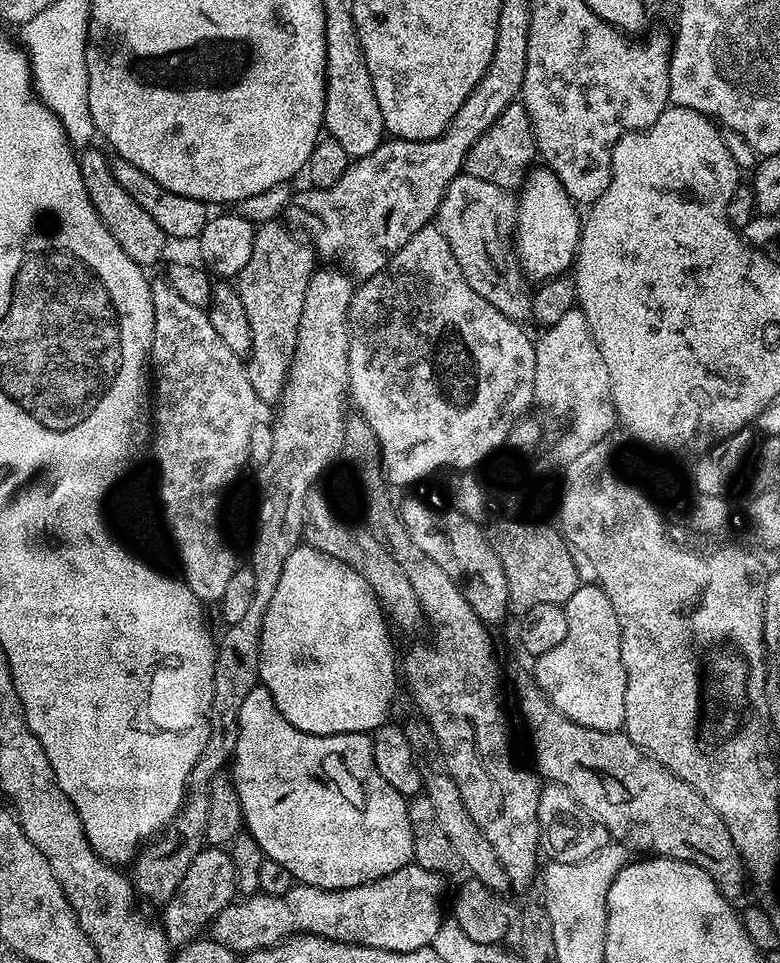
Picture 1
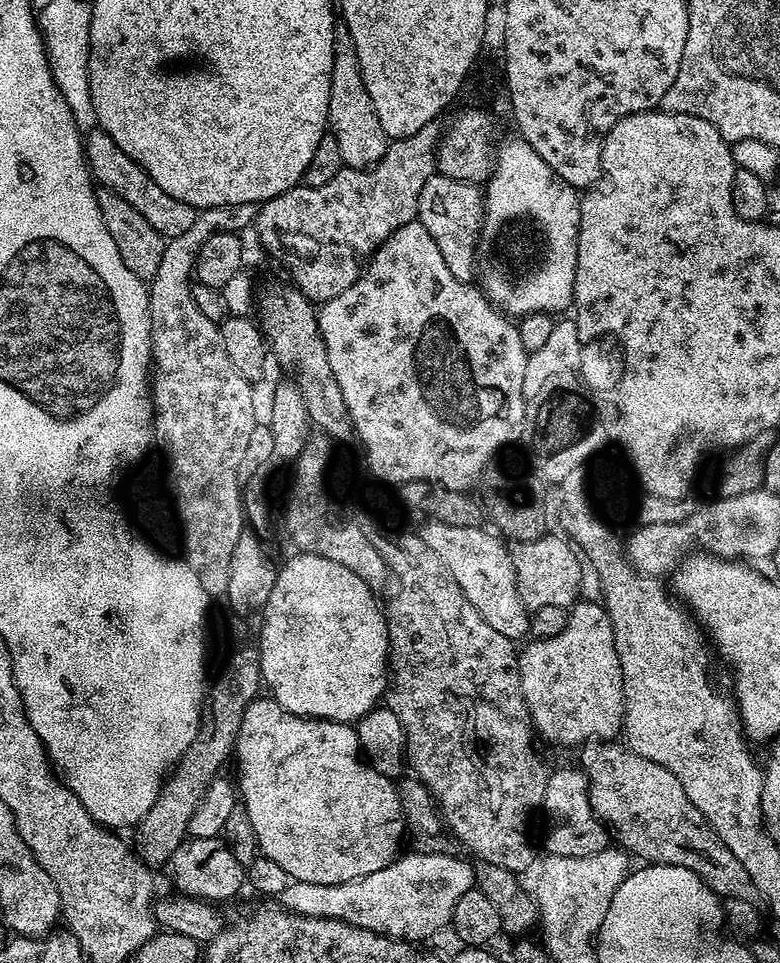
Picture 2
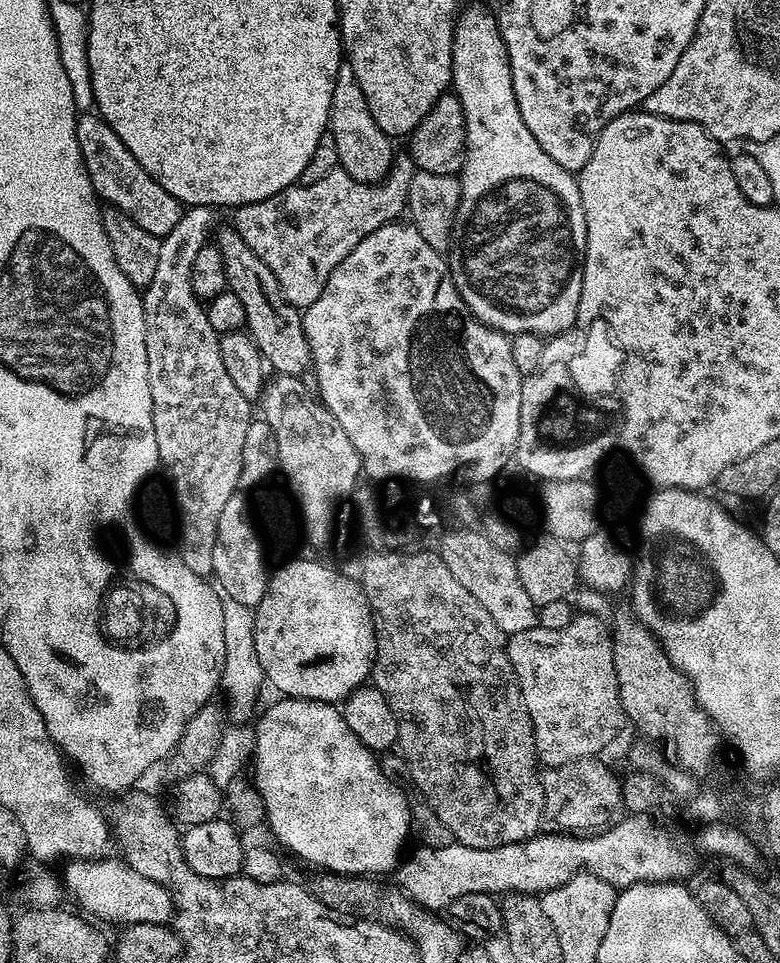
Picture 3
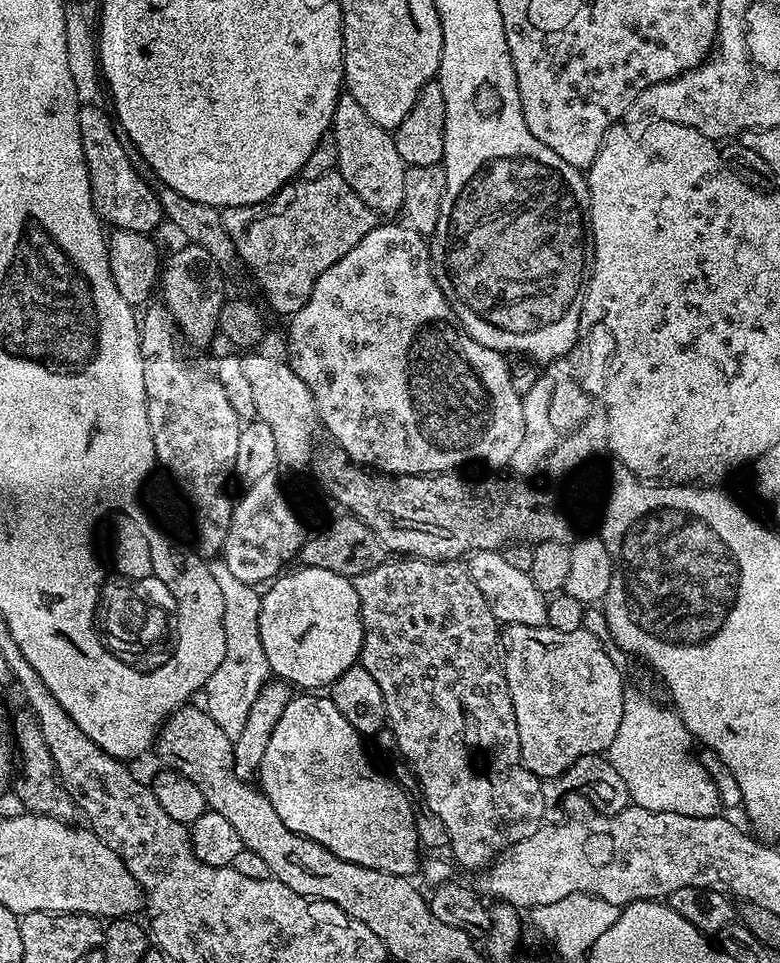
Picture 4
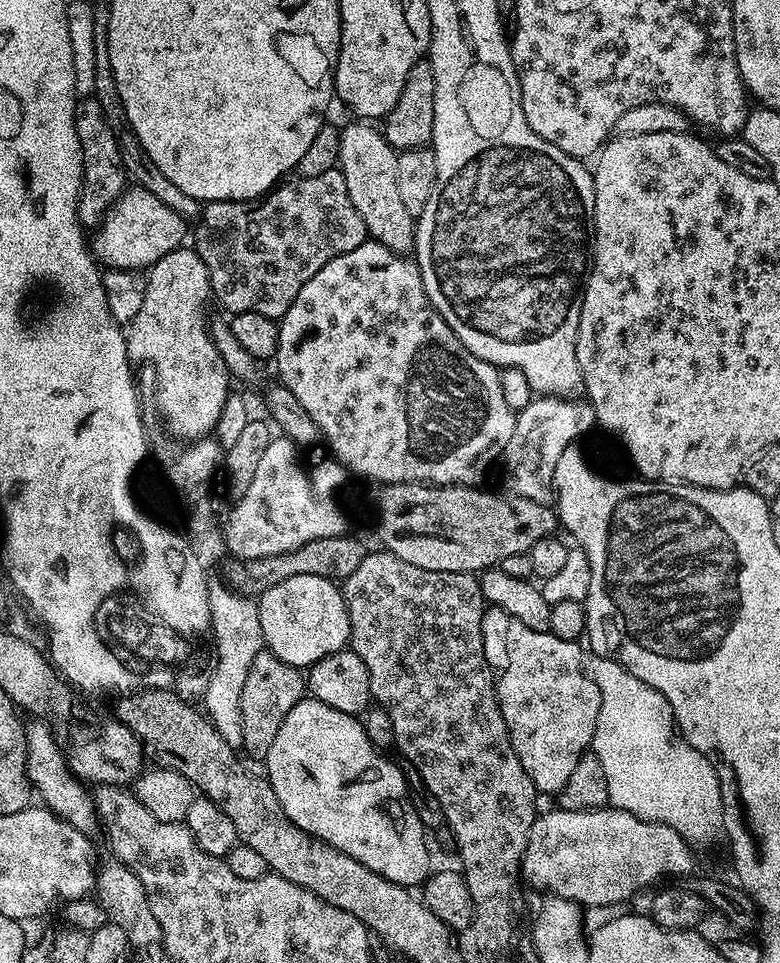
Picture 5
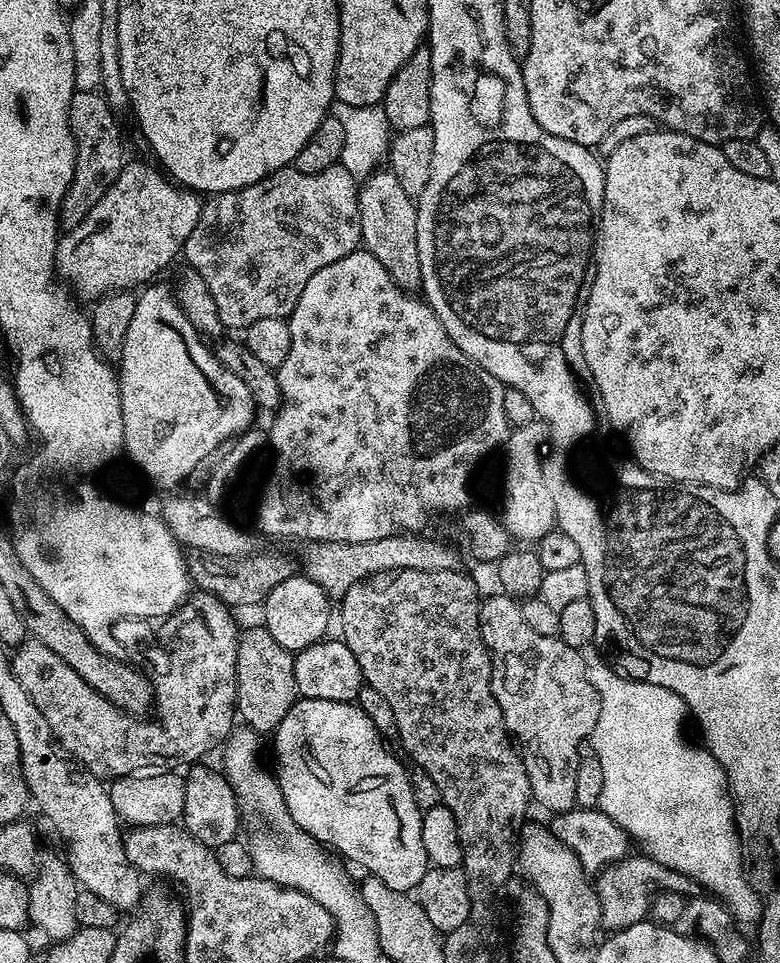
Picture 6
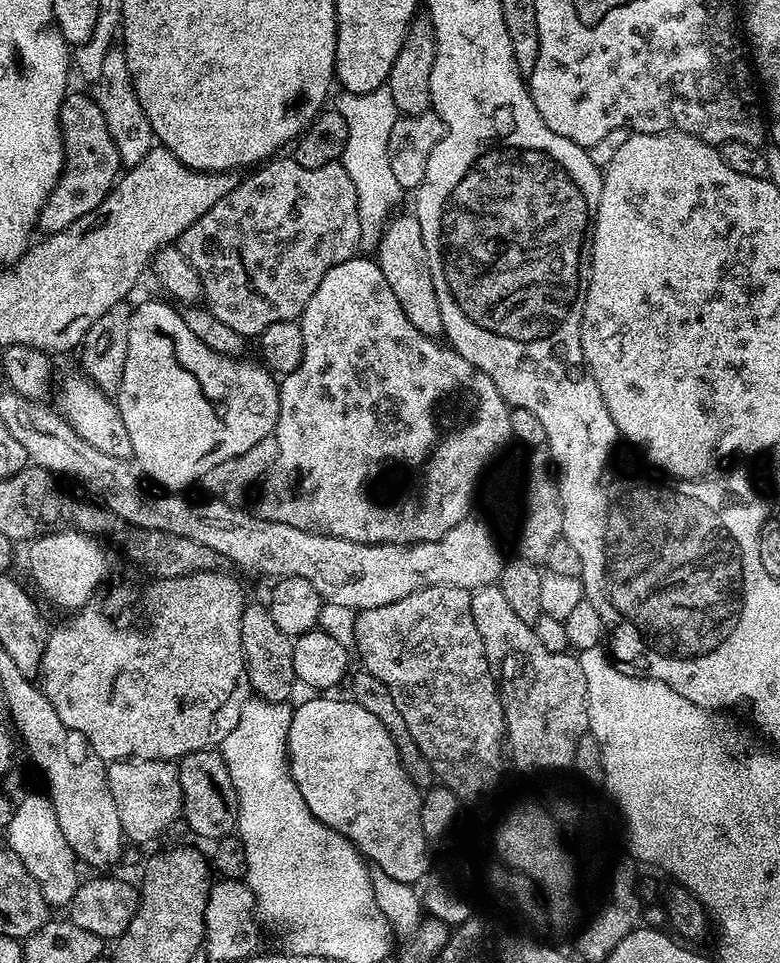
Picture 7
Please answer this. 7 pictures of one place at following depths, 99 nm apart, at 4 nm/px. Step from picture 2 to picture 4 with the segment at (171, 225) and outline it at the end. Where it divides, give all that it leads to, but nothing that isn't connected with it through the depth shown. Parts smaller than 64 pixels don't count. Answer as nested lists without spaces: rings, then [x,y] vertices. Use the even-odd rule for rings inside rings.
[[[92,112],[83,117],[80,122],[80,137],[84,139],[84,158],[88,161],[88,177],[92,183],[92,198],[97,205],[104,204],[107,200],[112,200],[117,196],[116,204],[126,211],[132,212],[136,208],[137,225],[148,223],[152,224],[156,219],[161,219],[162,209],[160,202],[156,198],[155,191],[151,187],[147,188],[145,181],[138,178],[138,174],[132,169],[132,164],[128,160],[128,153],[125,145],[120,145],[122,141],[121,133],[118,131],[117,125],[111,119],[107,120],[100,112]],[[112,124],[113,125],[112,125]],[[117,132],[117,133],[116,133]],[[144,183],[144,184],[143,184]],[[132,188],[132,200],[127,200],[128,191]],[[140,223],[140,224],[139,224]]]

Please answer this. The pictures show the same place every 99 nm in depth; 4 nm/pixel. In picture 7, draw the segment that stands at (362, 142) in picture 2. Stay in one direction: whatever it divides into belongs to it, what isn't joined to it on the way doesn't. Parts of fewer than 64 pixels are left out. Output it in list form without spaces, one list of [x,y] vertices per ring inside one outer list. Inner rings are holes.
[[[396,214],[389,219],[380,235],[374,259],[380,265],[383,278],[389,282],[398,304],[414,328],[427,336],[439,337],[443,333],[442,314],[438,307],[438,296],[434,291],[433,275],[430,274],[430,258],[426,258],[426,242],[422,242],[422,226],[416,215]]]

